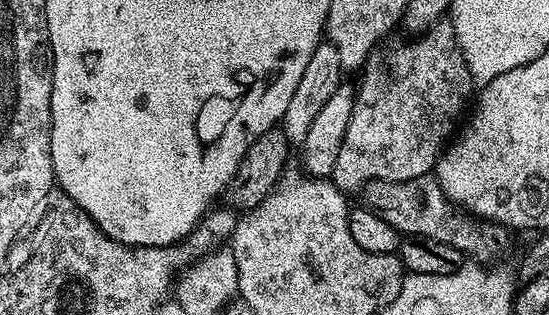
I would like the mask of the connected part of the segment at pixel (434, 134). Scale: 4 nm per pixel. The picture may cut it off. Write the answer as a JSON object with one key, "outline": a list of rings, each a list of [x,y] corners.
{"outline":[[[435,23],[417,39],[417,43],[385,46],[384,52],[368,56],[359,76],[360,88],[357,86],[354,91],[356,104],[350,125],[346,125],[346,137],[342,137],[336,167],[330,176],[339,191],[359,192],[375,179],[401,183],[429,174],[446,140],[457,130],[460,114],[468,98],[469,103],[473,98],[474,80],[456,46],[452,24]]]}

